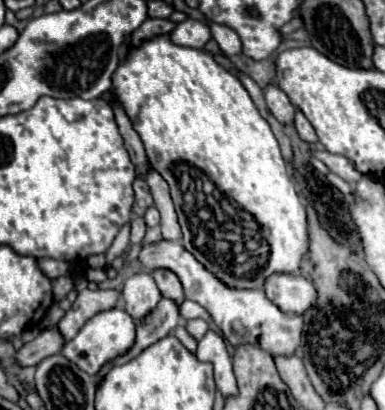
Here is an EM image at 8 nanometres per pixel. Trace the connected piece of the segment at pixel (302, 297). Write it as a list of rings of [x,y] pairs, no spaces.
[[[280,273],[278,277],[270,277],[270,281],[266,281],[264,293],[280,309],[286,309],[298,315],[304,315],[310,307],[316,305],[316,299],[318,299],[318,291],[308,279],[286,277],[284,273]]]

